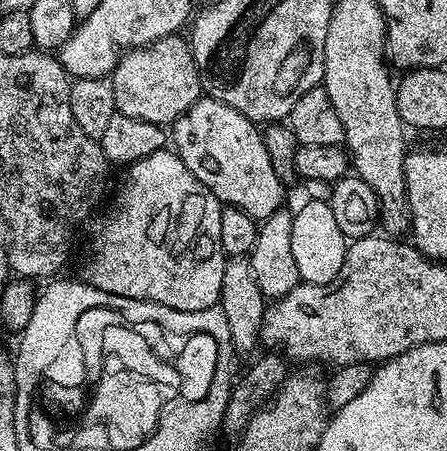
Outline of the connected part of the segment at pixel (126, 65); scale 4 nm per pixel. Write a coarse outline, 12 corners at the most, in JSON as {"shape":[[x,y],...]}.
{"shape":[[190,41],[117,61],[120,115],[169,126],[201,99]]}

